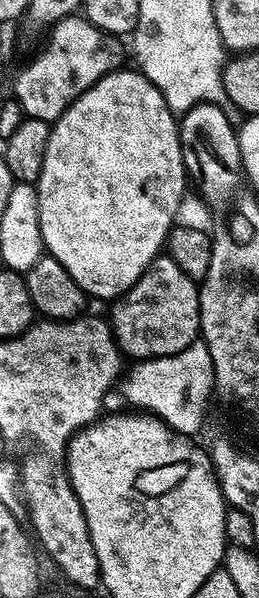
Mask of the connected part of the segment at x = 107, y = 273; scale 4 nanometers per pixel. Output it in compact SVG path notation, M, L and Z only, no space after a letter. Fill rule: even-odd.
M121 67L116 72L108 73L102 79L98 79L98 83L87 89L51 126L40 178L34 183L38 195L38 219L42 227L42 239L47 256L58 259L58 263L62 263L66 271L70 271L70 279L74 279L74 283L78 283L78 287L82 287L89 298L101 297L104 301L109 300L108 302L122 296L144 274L148 264L161 256L168 240L168 232L173 229L177 220L176 212L179 211L180 200L184 197L184 177L186 178L177 114L169 109L162 91L158 91L154 83L147 81L144 74L135 68L132 68L133 70L128 68Z

